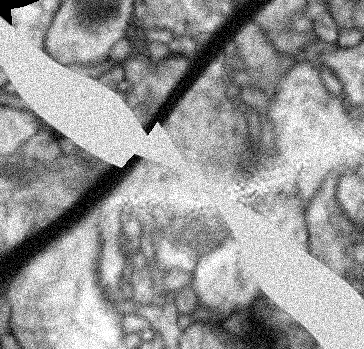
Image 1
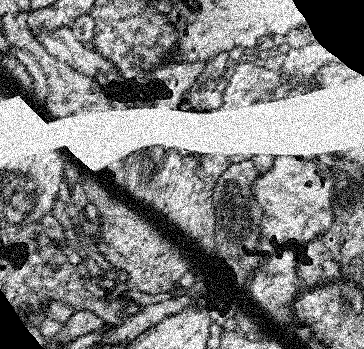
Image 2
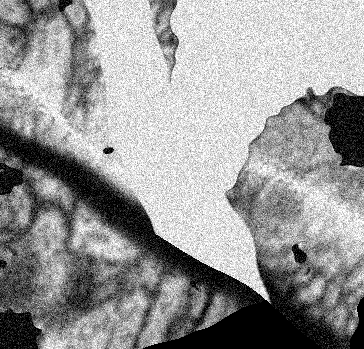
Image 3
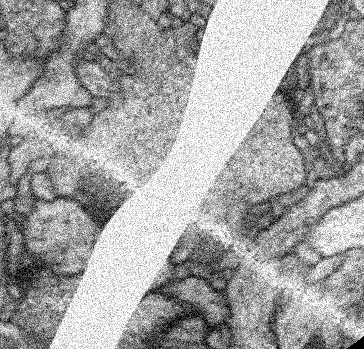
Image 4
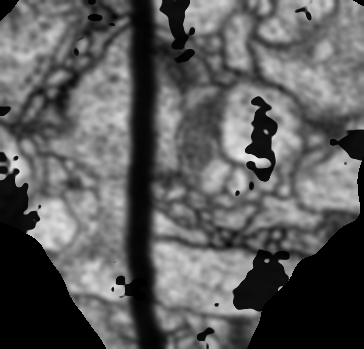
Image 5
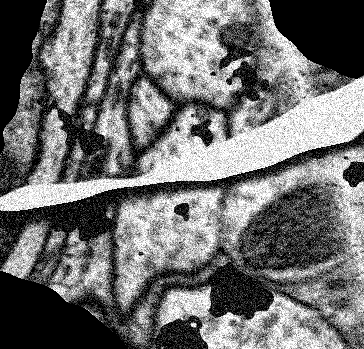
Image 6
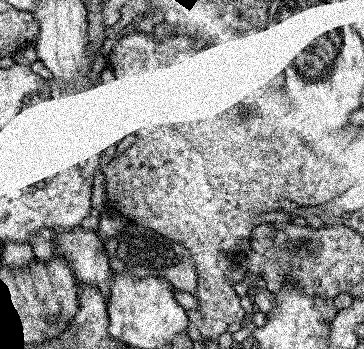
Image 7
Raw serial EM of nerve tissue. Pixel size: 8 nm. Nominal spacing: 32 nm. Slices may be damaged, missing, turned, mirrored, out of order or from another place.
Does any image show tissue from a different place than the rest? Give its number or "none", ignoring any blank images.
6

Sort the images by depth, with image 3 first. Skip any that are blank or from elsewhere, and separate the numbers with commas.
3, 7, 2, 4, 5, 1

